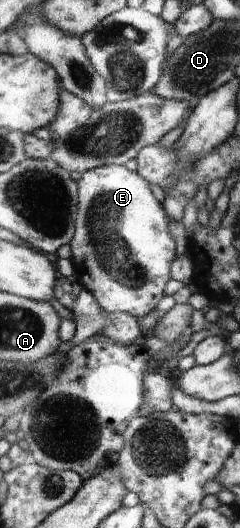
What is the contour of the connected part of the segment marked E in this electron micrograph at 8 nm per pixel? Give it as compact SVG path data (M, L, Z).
M106 165L100 168L95 168L82 173L82 177L77 182L79 207L77 210L77 217L75 220L75 231L72 240L69 242L71 246L71 257L75 268L75 284L78 288L86 288L90 291L94 298L98 301L98 304L109 313L114 313L116 310L122 310L122 312L128 312L132 316L136 316L140 319L141 316L146 316L150 311L156 308L156 304L164 298L164 288L166 288L166 282L171 279L171 264L177 257L176 243L169 233L169 218L165 213L163 205L154 197L152 191L150 191L149 182L144 180L137 171L130 171L125 165Z

